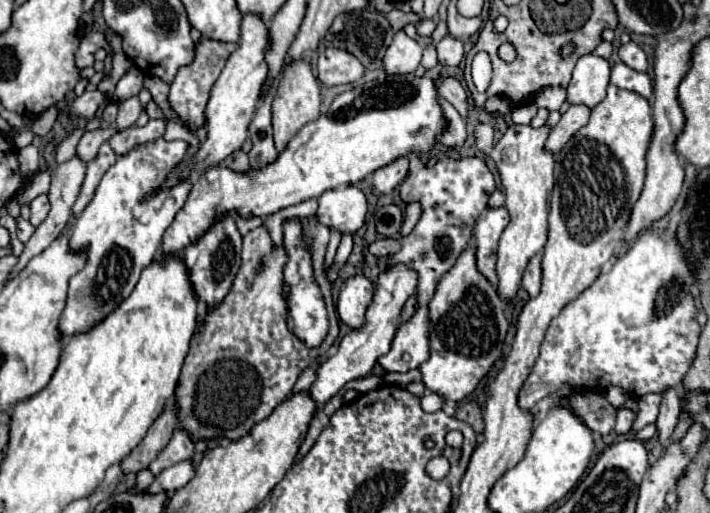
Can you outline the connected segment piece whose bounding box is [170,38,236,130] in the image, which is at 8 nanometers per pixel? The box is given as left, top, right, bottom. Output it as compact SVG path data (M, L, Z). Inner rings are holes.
M202 38L200 44L196 46L196 58L190 66L184 66L180 68L180 72L176 74L176 80L172 82L170 86L170 104L172 108L186 120L186 126L190 130L198 128L198 126L204 126L204 108L206 108L206 102L208 102L208 96L210 96L210 88L212 84L216 82L218 74L222 72L222 66L226 64L228 56L236 50L236 44L228 44L228 42L216 42L216 40L208 40L208 38Z

